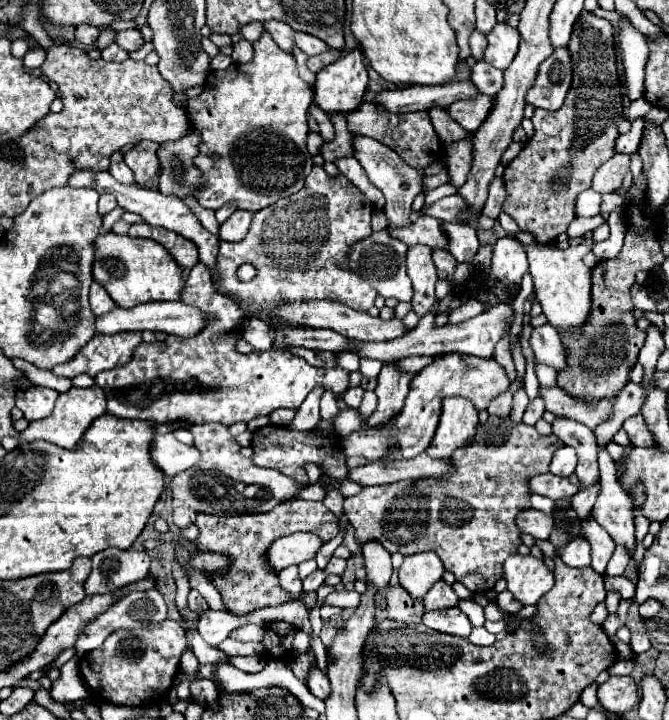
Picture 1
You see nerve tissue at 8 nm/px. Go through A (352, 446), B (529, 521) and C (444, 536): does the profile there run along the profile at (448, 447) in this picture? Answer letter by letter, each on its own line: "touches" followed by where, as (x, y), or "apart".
A: touches (441, 413)
B: apart
C: touches (468, 444)

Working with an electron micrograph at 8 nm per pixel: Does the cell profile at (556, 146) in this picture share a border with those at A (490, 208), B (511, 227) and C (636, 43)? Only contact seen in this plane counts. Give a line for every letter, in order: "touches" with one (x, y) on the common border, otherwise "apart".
A: touches (506, 193)
B: touches (512, 218)
C: touches (616, 44)

